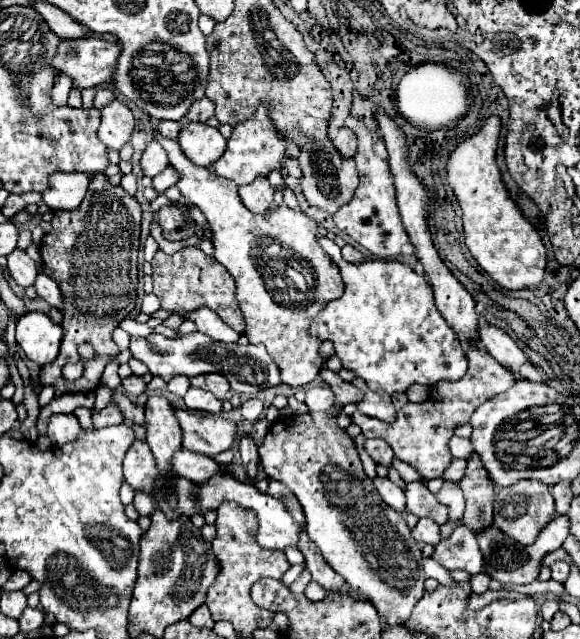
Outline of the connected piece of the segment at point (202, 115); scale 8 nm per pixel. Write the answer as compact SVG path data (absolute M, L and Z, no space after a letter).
M207 96L193 102L193 106L187 112L187 118L191 122L207 122L211 116L215 116L215 104Z

